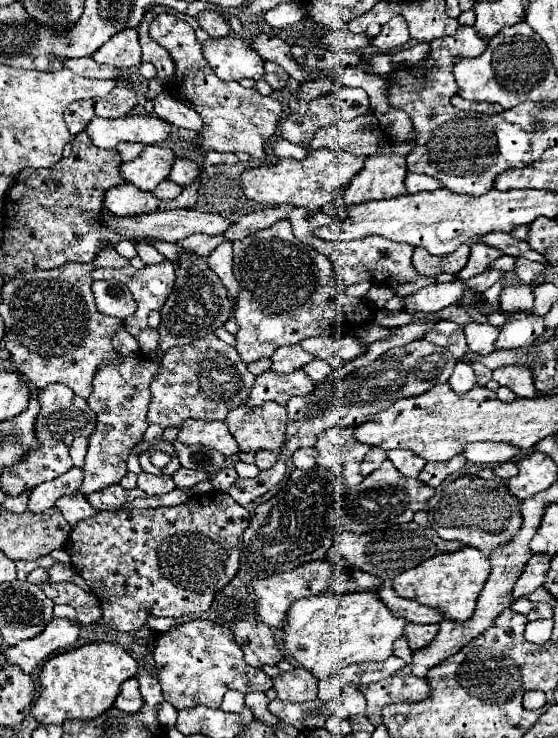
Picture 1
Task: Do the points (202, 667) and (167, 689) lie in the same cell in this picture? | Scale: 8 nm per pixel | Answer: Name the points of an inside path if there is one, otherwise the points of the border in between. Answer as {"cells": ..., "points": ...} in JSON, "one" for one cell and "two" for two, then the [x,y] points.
{"cells":"one","points":[[170,687]]}

